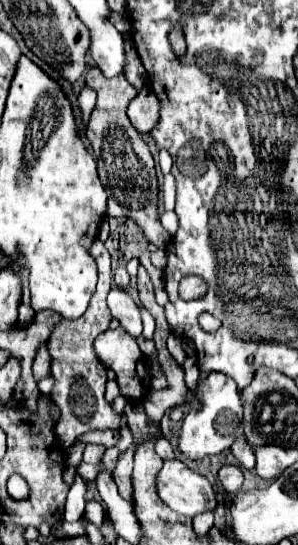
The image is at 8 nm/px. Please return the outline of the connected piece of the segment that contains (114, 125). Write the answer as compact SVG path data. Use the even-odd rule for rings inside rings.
M91 67L85 73L85 85L97 91L97 105L91 113L85 135L95 151L99 179L107 191L107 217L121 217L125 211L125 217L133 219L143 229L149 243L165 245L171 239L171 235L159 223L157 177L155 177L153 157L149 153L147 143L141 139L139 131L131 125L127 117L127 107L131 99L137 95L137 91L123 75L105 79L97 67ZM123 201L125 201L125 209L123 209Z

